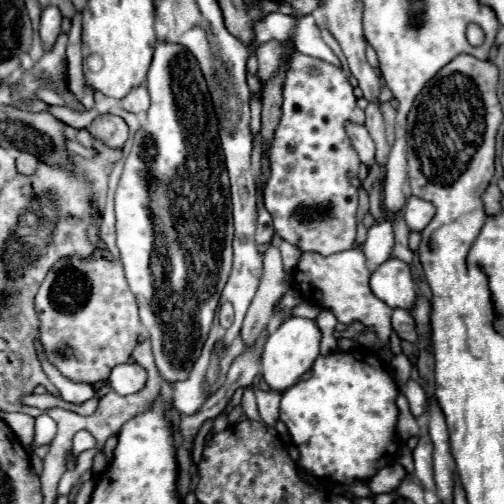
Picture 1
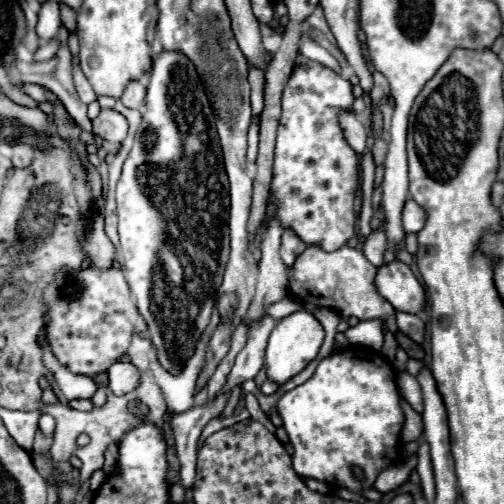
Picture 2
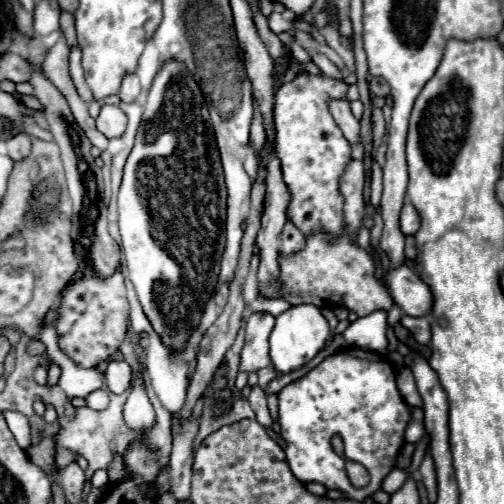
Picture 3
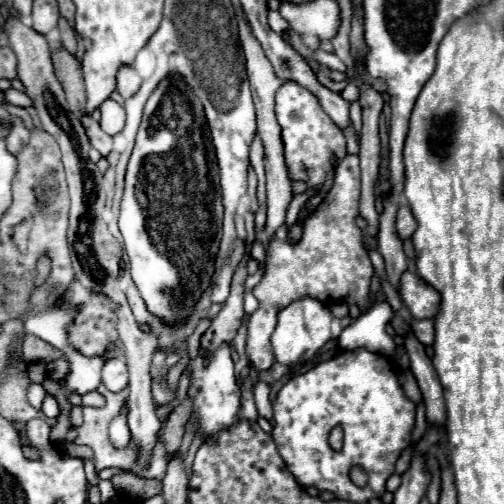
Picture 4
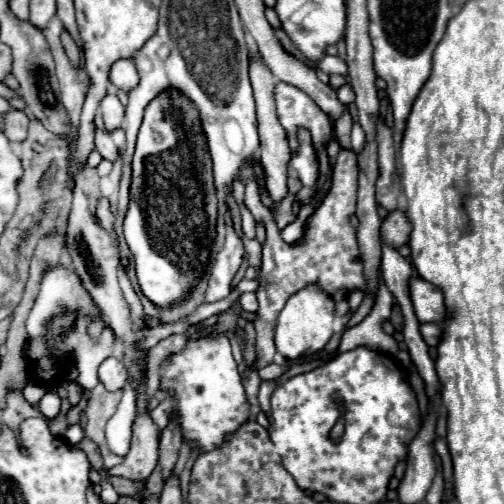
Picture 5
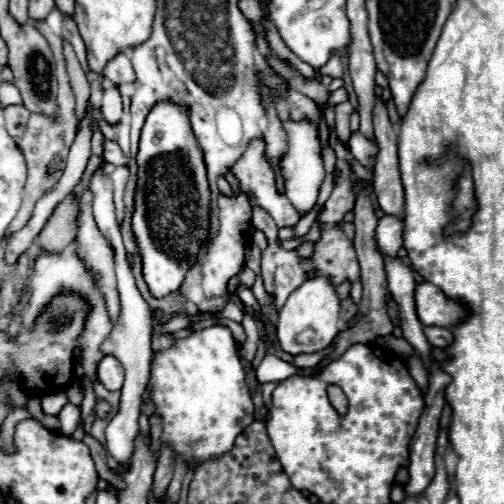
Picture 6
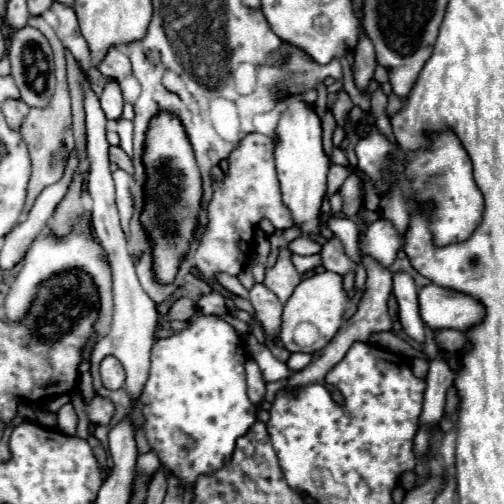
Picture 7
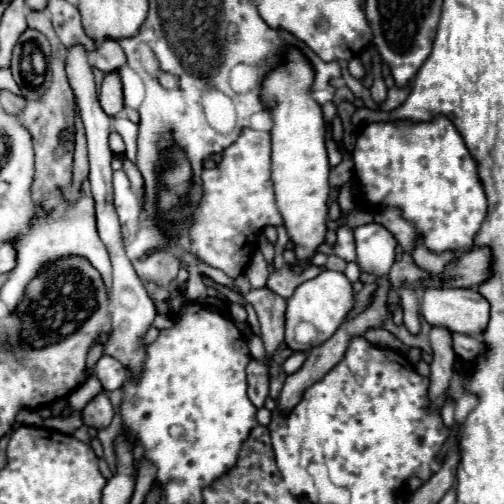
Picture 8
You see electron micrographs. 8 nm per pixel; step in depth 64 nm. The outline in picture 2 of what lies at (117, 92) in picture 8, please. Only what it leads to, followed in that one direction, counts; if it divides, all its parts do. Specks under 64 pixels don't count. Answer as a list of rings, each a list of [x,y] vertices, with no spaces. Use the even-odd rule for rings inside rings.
[[[102,110],[92,120],[92,128],[94,128],[94,134],[102,136],[108,142],[122,142],[128,132],[128,122],[116,110]]]

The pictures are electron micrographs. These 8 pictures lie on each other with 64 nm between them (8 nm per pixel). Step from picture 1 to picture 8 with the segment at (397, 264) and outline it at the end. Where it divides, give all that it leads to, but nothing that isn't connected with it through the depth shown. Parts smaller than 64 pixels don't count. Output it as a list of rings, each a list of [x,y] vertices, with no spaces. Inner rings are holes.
[[[428,288],[422,292],[420,314],[430,326],[446,326],[450,332],[460,332],[466,336],[480,336],[490,320],[490,304],[478,292],[470,288]]]

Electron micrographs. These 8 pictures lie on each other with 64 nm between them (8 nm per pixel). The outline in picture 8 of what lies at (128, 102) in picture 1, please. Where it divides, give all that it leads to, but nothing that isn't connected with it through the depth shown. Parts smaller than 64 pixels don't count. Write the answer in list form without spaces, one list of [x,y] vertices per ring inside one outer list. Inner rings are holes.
[[[102,40],[94,50],[94,66],[104,74],[120,70],[126,64],[126,54],[116,40]]]

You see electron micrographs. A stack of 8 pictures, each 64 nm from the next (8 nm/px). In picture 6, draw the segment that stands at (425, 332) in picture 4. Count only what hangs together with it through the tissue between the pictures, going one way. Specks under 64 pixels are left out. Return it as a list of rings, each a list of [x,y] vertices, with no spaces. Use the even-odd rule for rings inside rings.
[[[426,326],[424,328],[428,342],[434,348],[448,348],[454,342],[454,334],[450,328],[440,328],[440,326]]]

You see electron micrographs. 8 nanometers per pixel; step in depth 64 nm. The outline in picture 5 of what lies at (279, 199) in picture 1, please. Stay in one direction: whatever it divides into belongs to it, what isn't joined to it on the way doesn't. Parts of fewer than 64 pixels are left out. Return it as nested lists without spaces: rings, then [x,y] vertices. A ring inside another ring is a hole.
[[[278,82],[274,92],[276,92],[276,106],[278,106],[278,120],[288,132],[292,150],[296,148],[298,128],[308,128],[312,132],[316,152],[322,148],[324,142],[332,140],[328,116],[316,106],[316,102],[308,94],[284,82]]]

